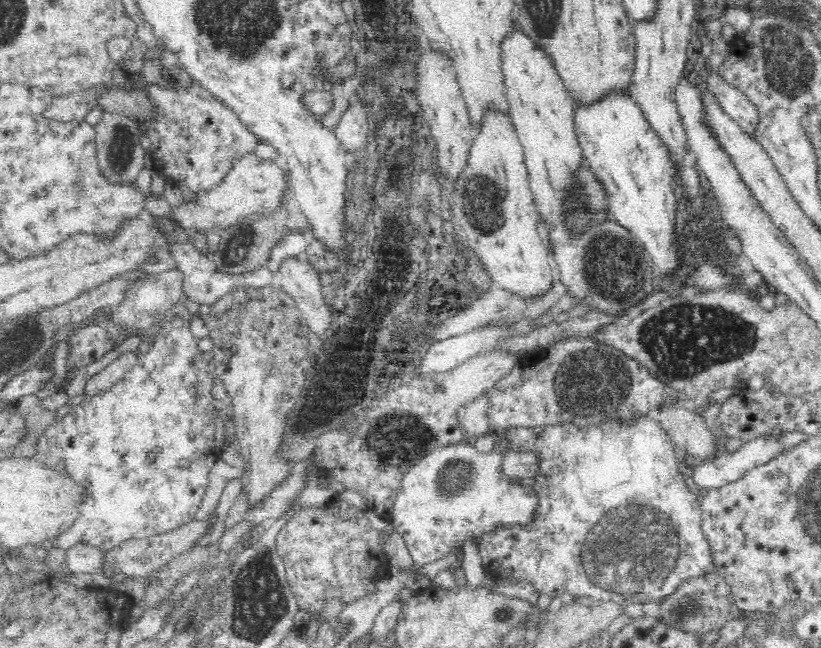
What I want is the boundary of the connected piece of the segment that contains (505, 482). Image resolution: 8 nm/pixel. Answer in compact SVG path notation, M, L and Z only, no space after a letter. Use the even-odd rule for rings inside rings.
M454 444L446 446L446 450L430 450L430 454L426 454L426 458L420 458L418 462L414 462L414 466L410 466L410 470L406 470L406 482L402 482L402 494L398 494L398 498L394 498L394 508L389 506L386 512L392 512L392 522L394 522L394 528L405 539L409 554L413 558L413 562L422 568L424 563L435 561L436 559L446 556L446 554L452 552L461 542L470 538L474 540L482 531L491 529L498 523L524 523L529 521L531 514L535 507L535 496L529 488L529 483L522 480L517 482L511 482L508 478L503 478L499 472L499 464L501 462L501 455L494 454L489 449L482 447L481 449L474 449L474 446L466 444Z

